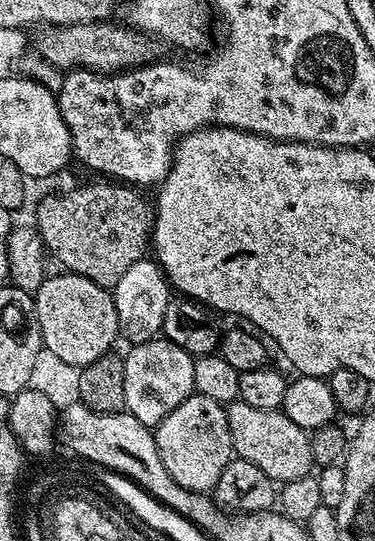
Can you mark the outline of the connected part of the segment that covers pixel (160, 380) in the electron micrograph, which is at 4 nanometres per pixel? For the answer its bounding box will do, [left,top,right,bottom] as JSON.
[123,336,196,428]

